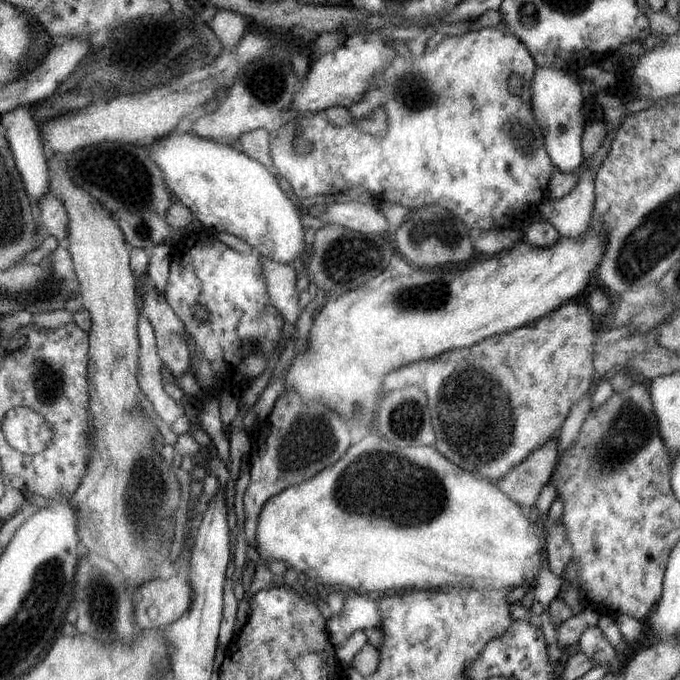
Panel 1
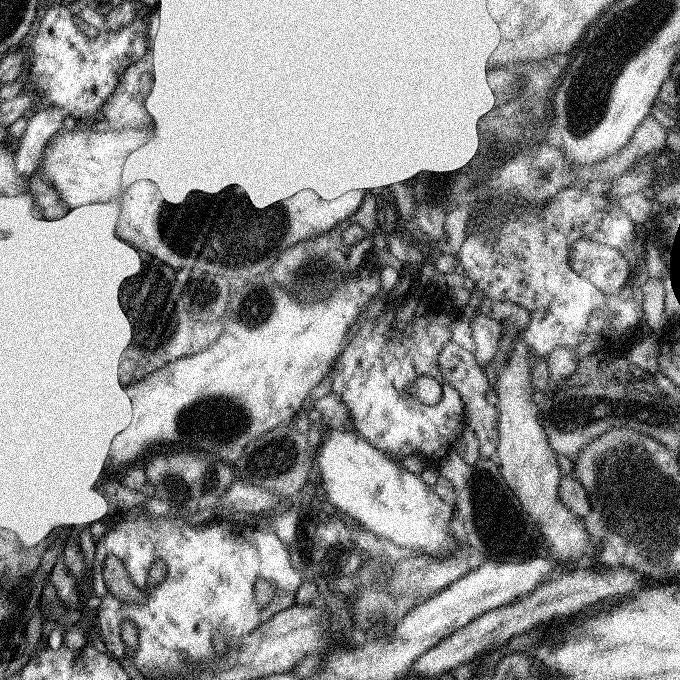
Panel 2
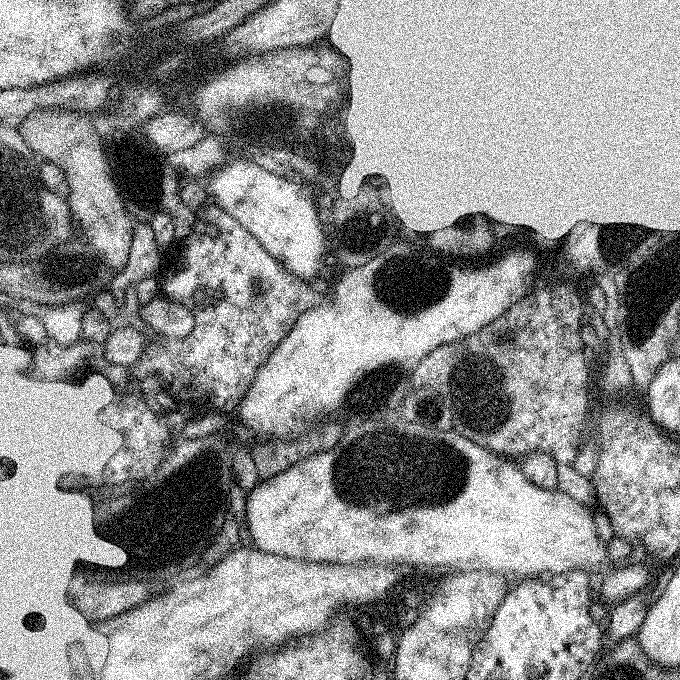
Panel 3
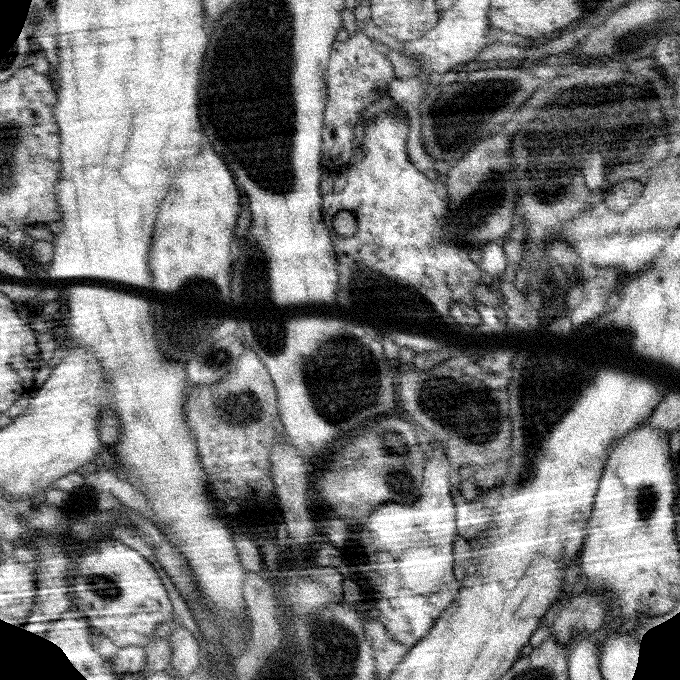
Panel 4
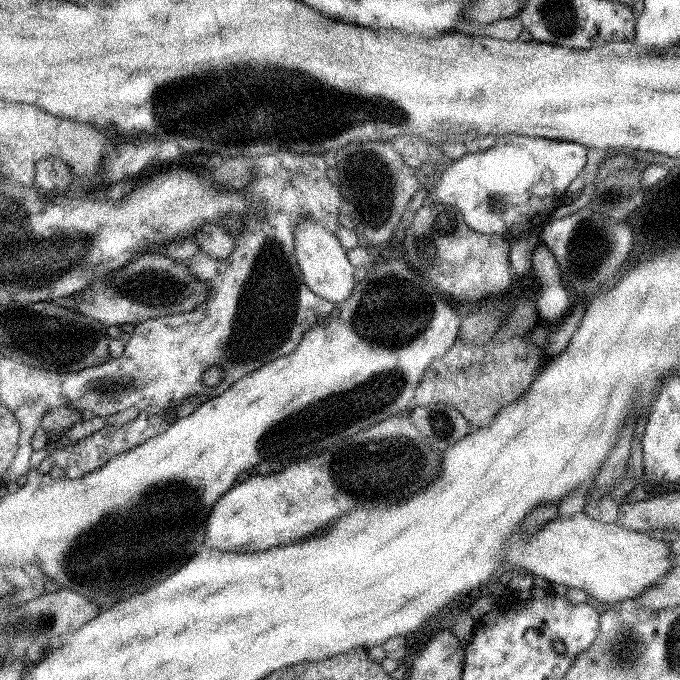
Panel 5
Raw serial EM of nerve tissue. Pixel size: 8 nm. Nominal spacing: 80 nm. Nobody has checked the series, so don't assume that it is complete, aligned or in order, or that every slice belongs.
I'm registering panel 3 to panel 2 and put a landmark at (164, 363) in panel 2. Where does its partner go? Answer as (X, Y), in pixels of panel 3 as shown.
(464, 333)

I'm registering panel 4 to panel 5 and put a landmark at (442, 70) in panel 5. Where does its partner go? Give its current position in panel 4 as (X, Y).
(539, 560)

